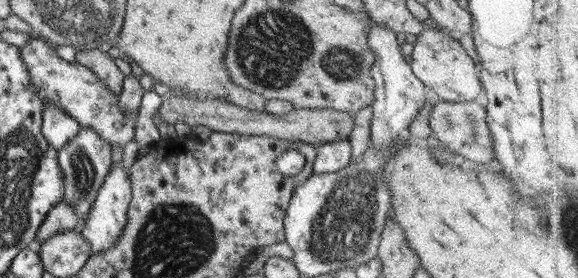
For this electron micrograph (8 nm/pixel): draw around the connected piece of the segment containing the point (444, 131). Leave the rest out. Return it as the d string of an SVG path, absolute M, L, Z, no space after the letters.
M434 100L429 108L428 125L434 139L438 139L444 149L462 155L464 159L476 163L488 163L493 159L490 132L485 122L485 108L470 102L447 102Z

